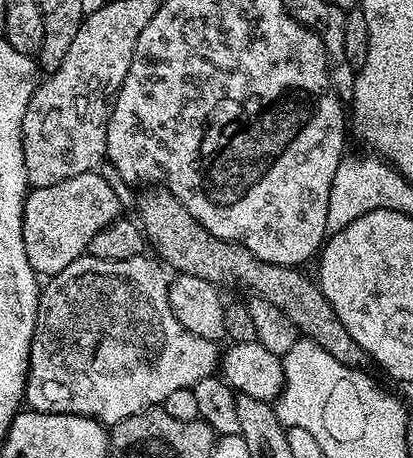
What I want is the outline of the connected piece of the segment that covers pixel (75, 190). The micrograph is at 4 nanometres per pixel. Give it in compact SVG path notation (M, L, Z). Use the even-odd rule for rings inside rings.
M93 174L71 176L71 180L63 180L59 184L51 184L47 188L30 189L25 196L23 208L23 244L27 248L27 260L38 276L52 276L63 272L67 264L82 257L91 244L91 236L95 232L103 232L107 224L111 224L122 213L121 202L117 198L93 198Z

